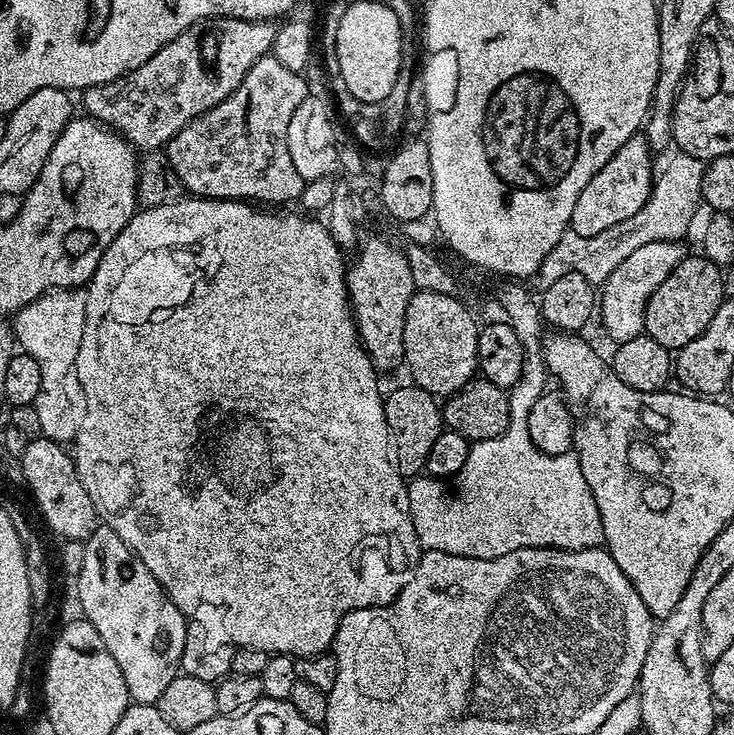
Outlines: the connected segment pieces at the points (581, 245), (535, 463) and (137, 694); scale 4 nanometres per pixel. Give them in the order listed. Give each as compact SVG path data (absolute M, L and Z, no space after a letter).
M675 155L669 158L668 165L661 172L659 169L646 206L642 206L642 210L638 210L634 218L626 218L626 222L618 222L618 226L610 226L610 230L602 230L602 234L593 236L574 234L571 230L564 232L558 246L554 246L554 250L550 250L550 254L542 262L538 273L541 285L553 284L558 282L558 278L577 272L592 285L600 286L614 269L622 266L622 262L626 262L626 258L634 254L634 250L638 250L638 246L663 240L683 241L696 211L702 208L700 191L705 161L699 160L697 156Z
M525 374L520 377L516 387L508 392L508 405L510 406L510 422L508 428L498 438L489 440L477 440L472 444L470 454L466 458L466 466L457 472L451 481L452 489L444 492L445 481L440 478L433 478L427 474L421 474L408 484L408 497L410 498L410 518L414 522L416 537L421 549L429 552L441 552L442 554L458 554L466 558L502 558L502 554L510 554L514 550L523 548L561 548L562 550L582 550L583 548L595 548L603 541L604 531L602 530L602 518L598 514L598 502L594 502L594 494L590 486L586 486L586 478L582 474L582 466L575 451L557 456L542 454L530 442L530 430L528 429L528 415L530 406L534 399L532 392L531 375Z
M97 526L84 549L86 558L74 580L83 619L98 630L106 650L114 654L114 662L126 678L129 697L137 704L155 704L180 672L182 642L186 642L189 621L112 528Z

